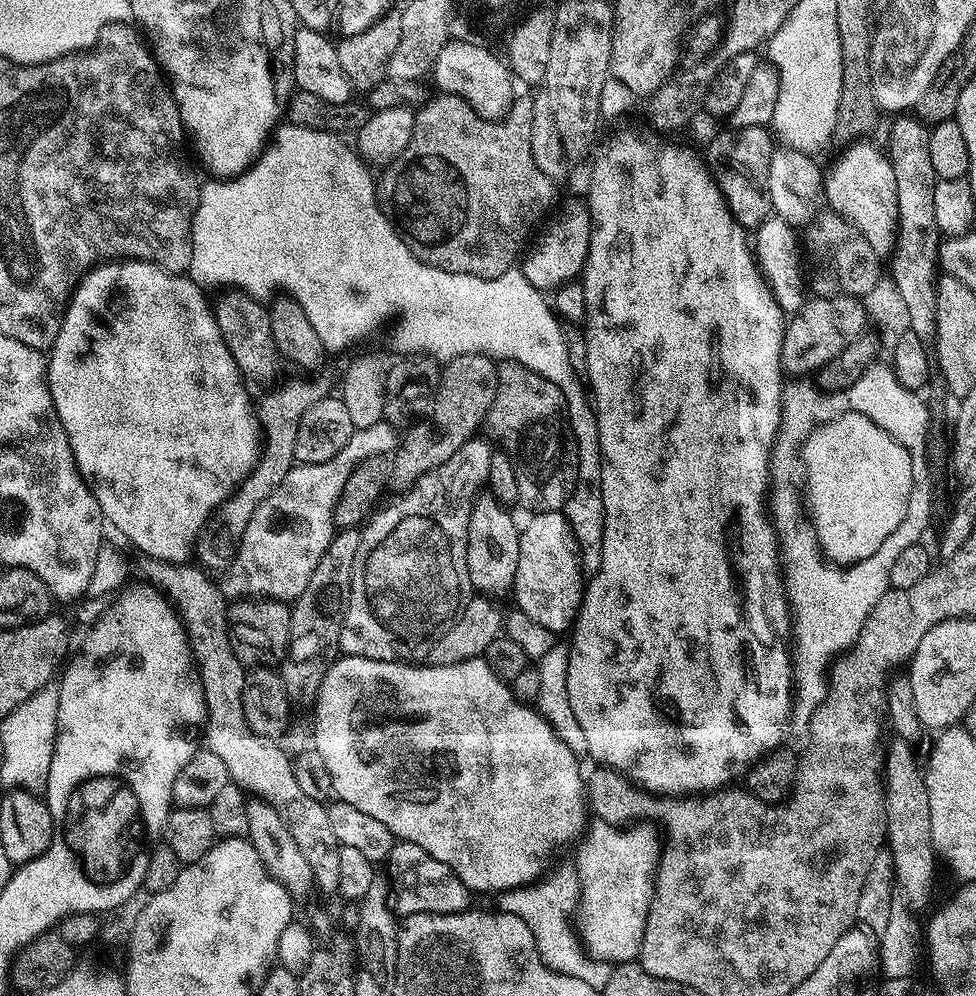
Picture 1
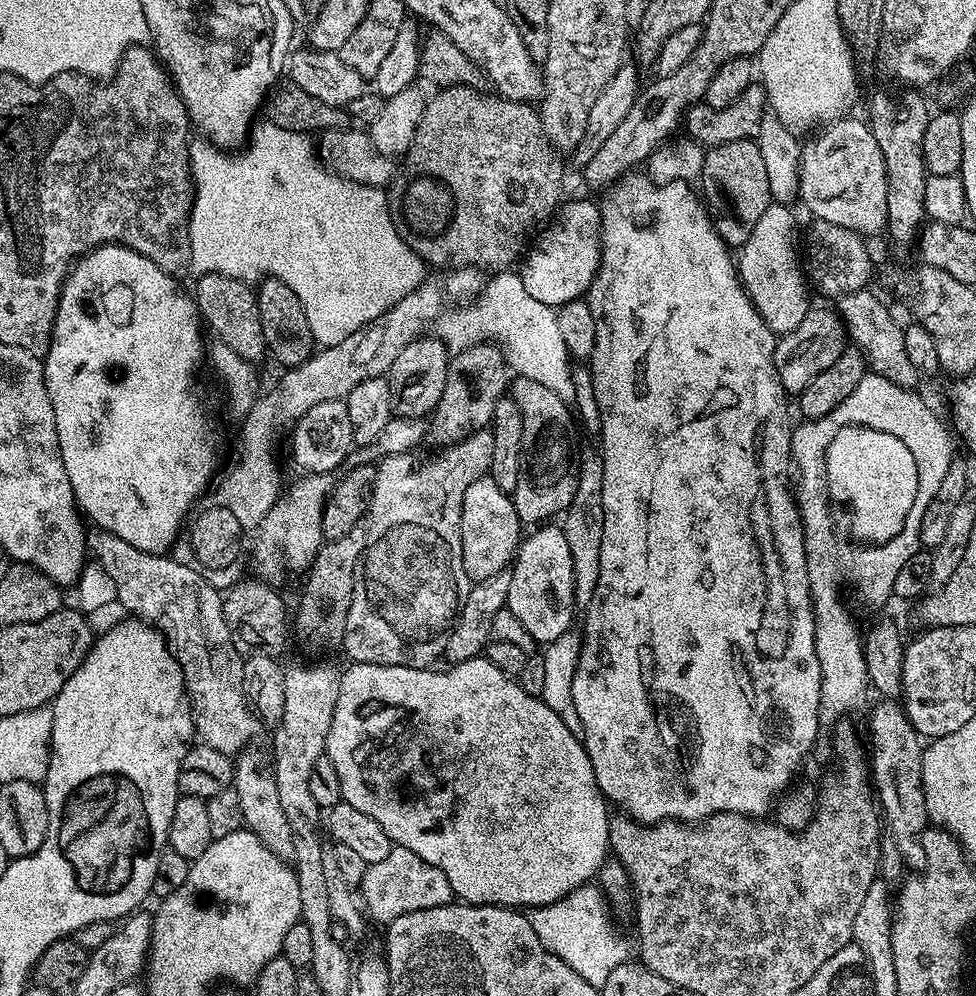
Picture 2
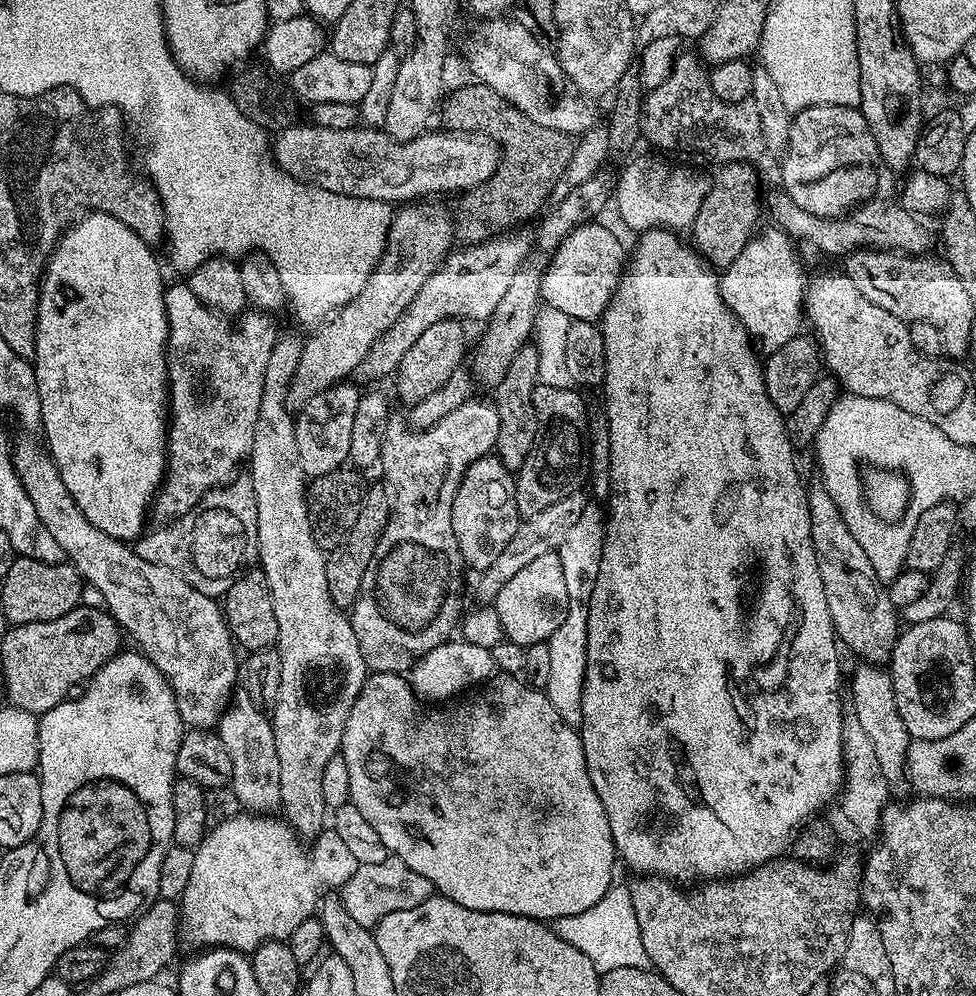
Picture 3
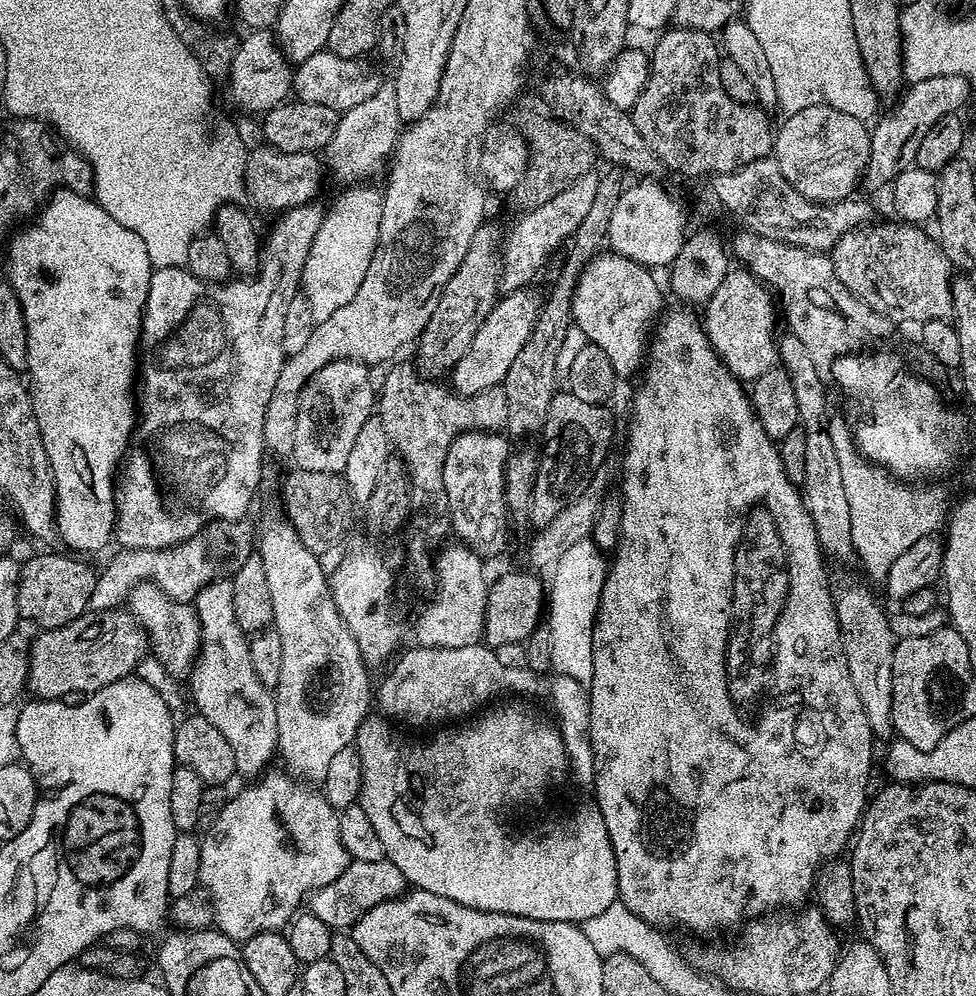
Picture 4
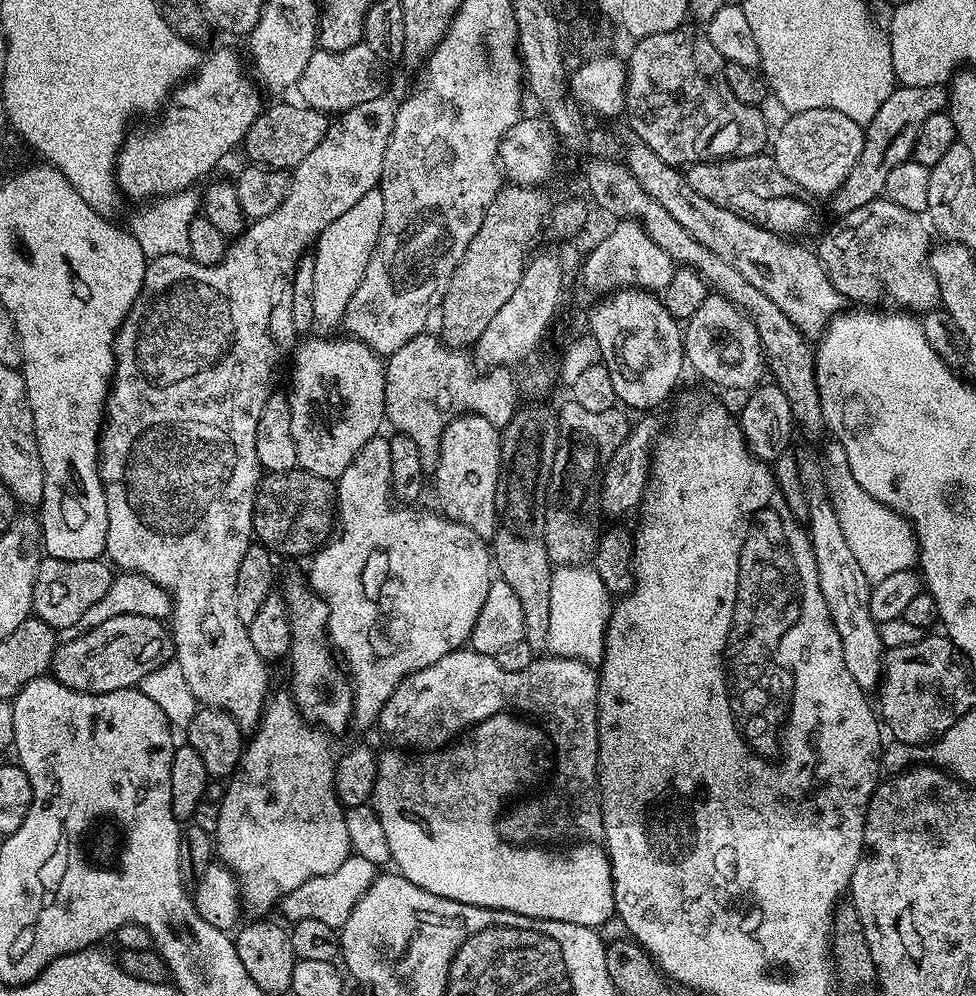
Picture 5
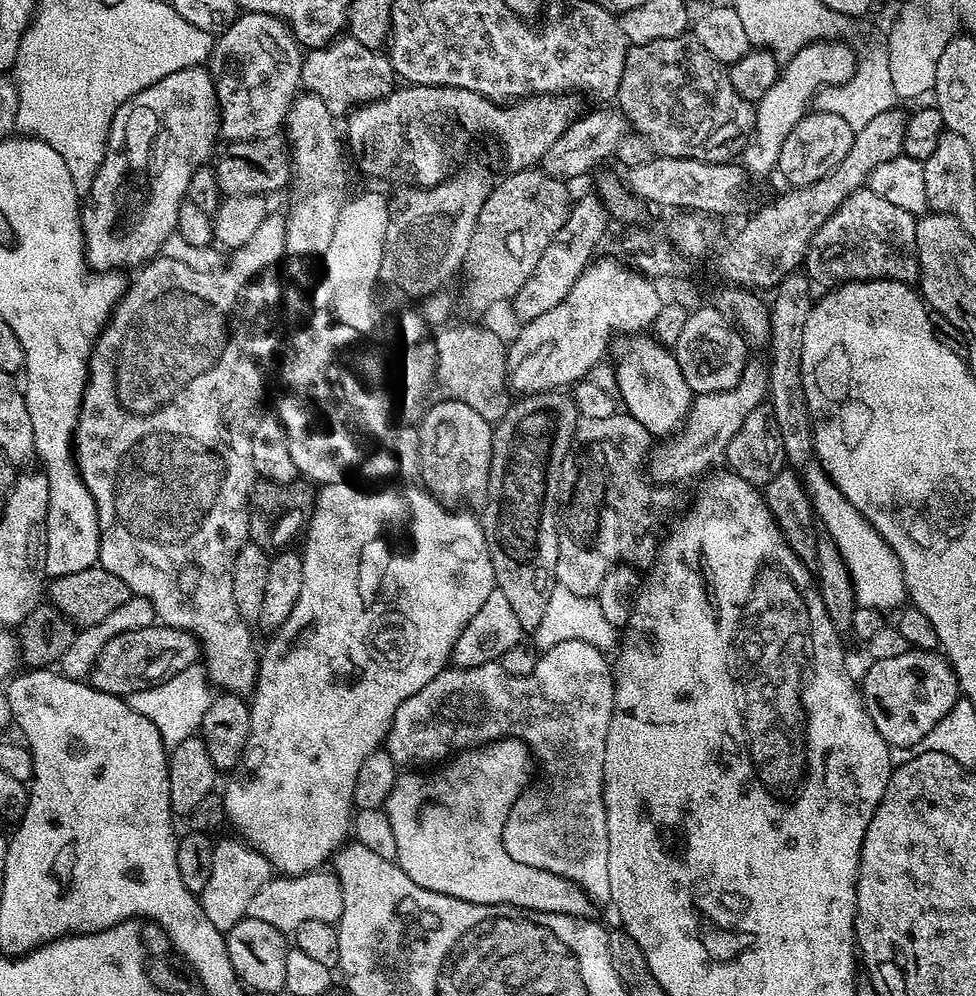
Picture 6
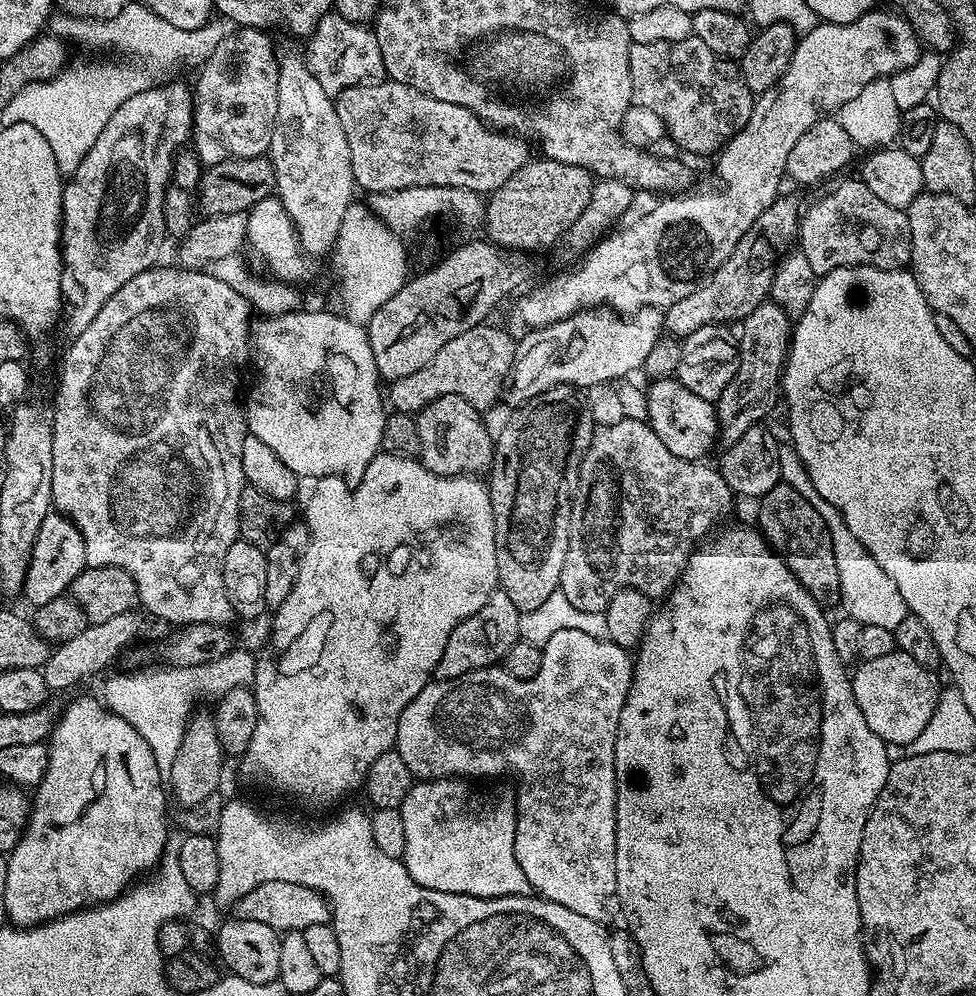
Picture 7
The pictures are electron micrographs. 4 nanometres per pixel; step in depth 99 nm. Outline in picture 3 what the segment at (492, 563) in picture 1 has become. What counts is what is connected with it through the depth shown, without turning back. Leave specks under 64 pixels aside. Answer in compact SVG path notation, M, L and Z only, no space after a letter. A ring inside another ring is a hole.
M489 454L478 458L468 466L466 474L458 486L458 494L454 494L452 521L454 522L454 534L458 538L458 550L469 569L476 568L477 573L486 571L498 559L498 554L502 554L502 550L506 550L510 538L514 538L518 526L522 523L518 505L515 502L515 492L516 476L500 461L499 456Z

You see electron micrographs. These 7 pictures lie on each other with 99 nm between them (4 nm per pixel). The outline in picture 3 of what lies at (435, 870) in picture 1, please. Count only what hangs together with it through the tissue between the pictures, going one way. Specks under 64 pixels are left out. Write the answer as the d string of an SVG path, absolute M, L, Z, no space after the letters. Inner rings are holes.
M389 854L377 864L361 864L353 867L350 880L339 885L338 895L344 904L346 914L350 914L354 922L372 930L379 920L386 918L386 914L394 914L394 910L410 910L414 906L422 906L422 902L426 902L434 895L434 889L430 881L422 878L422 874L410 870L406 862Z

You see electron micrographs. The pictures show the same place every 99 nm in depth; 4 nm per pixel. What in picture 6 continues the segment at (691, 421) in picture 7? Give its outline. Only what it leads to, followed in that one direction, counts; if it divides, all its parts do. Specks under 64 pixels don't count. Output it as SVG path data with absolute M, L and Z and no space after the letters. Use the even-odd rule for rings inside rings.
M628 334L621 340L624 341L616 356L614 384L623 407L628 415L642 422L653 437L671 437L688 419L694 399L691 386L686 382L675 355L655 335Z

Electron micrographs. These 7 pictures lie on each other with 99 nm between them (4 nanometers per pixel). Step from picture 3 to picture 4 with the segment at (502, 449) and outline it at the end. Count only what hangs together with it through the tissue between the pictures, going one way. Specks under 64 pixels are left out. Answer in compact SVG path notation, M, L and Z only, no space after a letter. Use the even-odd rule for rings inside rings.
M602 190L594 197L590 205L590 211L586 218L582 218L582 226L572 236L568 257L560 268L560 277L556 285L548 292L548 297L543 297L540 305L540 314L536 319L534 330L530 338L526 338L526 346L522 346L518 358L506 370L506 378L503 382L506 394L506 406L508 407L508 423L506 432L509 437L528 436L531 432L539 433L546 422L546 410L550 410L550 398L557 391L556 355L562 350L562 342L566 338L568 329L572 324L572 291L576 289L576 277L580 275L580 269L588 263L589 259L600 249L605 247L610 226L610 214L614 214L614 206L618 202L620 192L614 190Z

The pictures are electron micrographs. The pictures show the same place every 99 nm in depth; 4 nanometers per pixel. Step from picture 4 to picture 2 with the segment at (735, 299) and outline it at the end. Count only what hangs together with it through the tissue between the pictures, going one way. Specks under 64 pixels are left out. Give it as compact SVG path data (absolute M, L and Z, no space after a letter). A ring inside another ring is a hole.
M771 203L754 222L750 238L738 248L738 271L740 285L752 300L752 305L762 314L766 326L777 334L794 330L810 311L809 285L802 267L802 256L796 253L796 216L787 204ZM740 252L740 256L739 256ZM805 284L805 285L804 285Z

